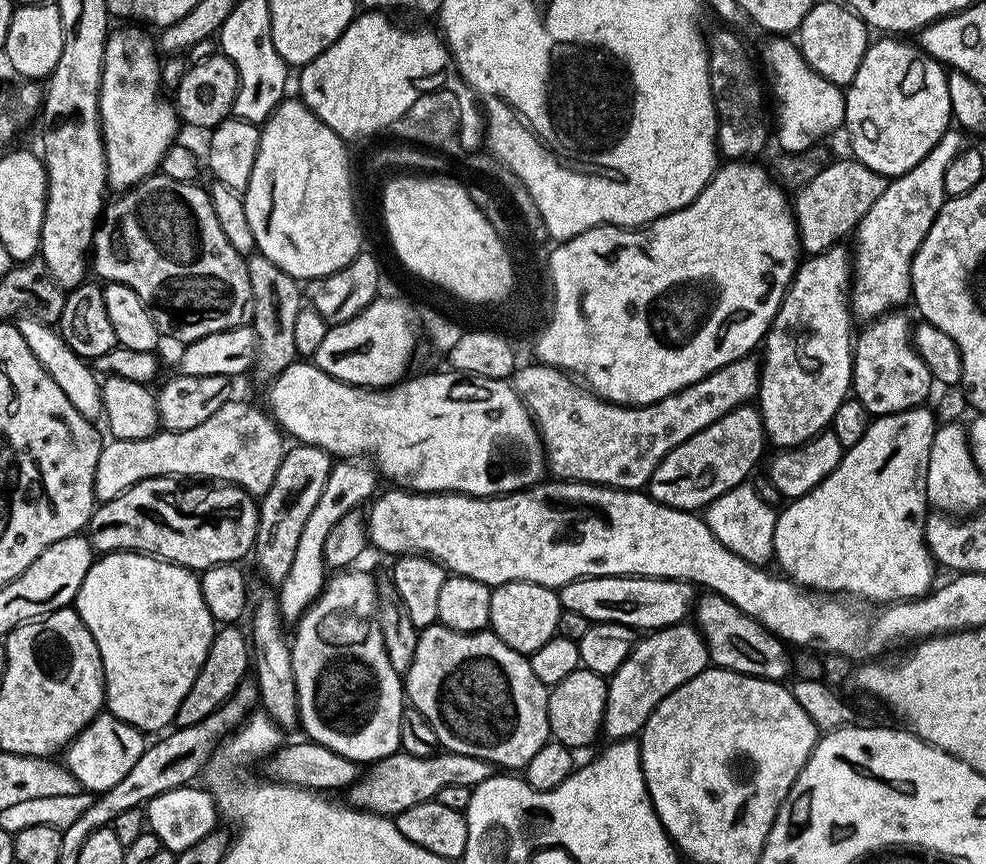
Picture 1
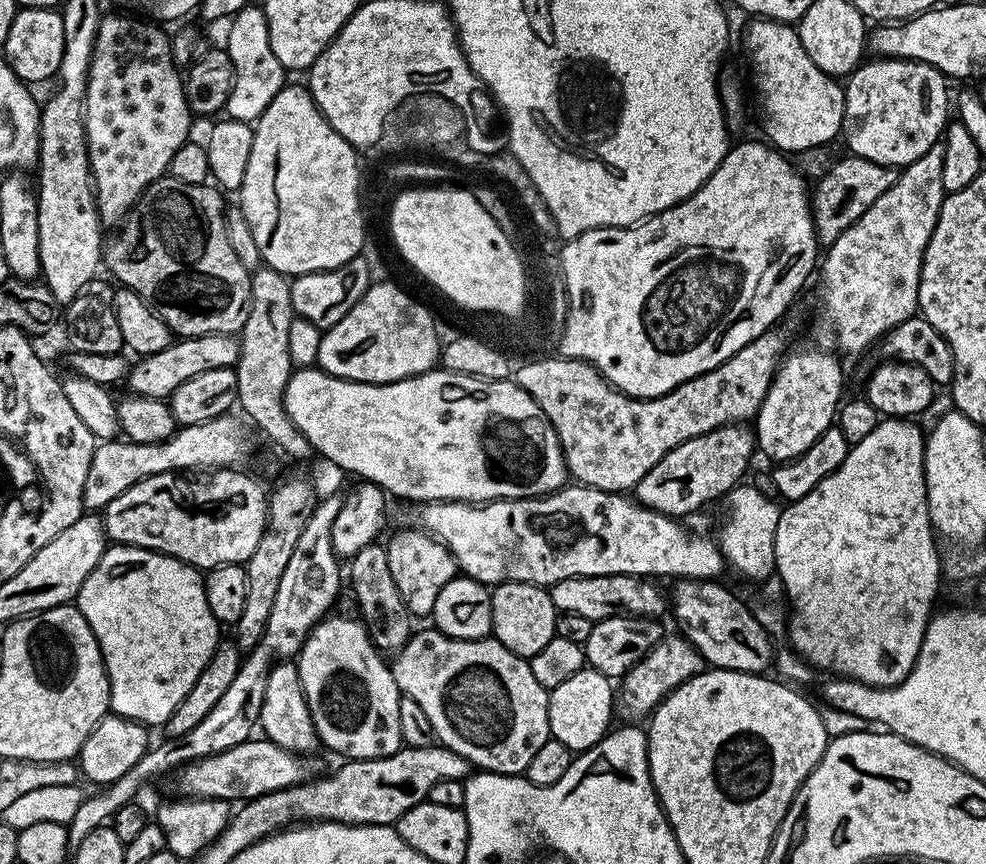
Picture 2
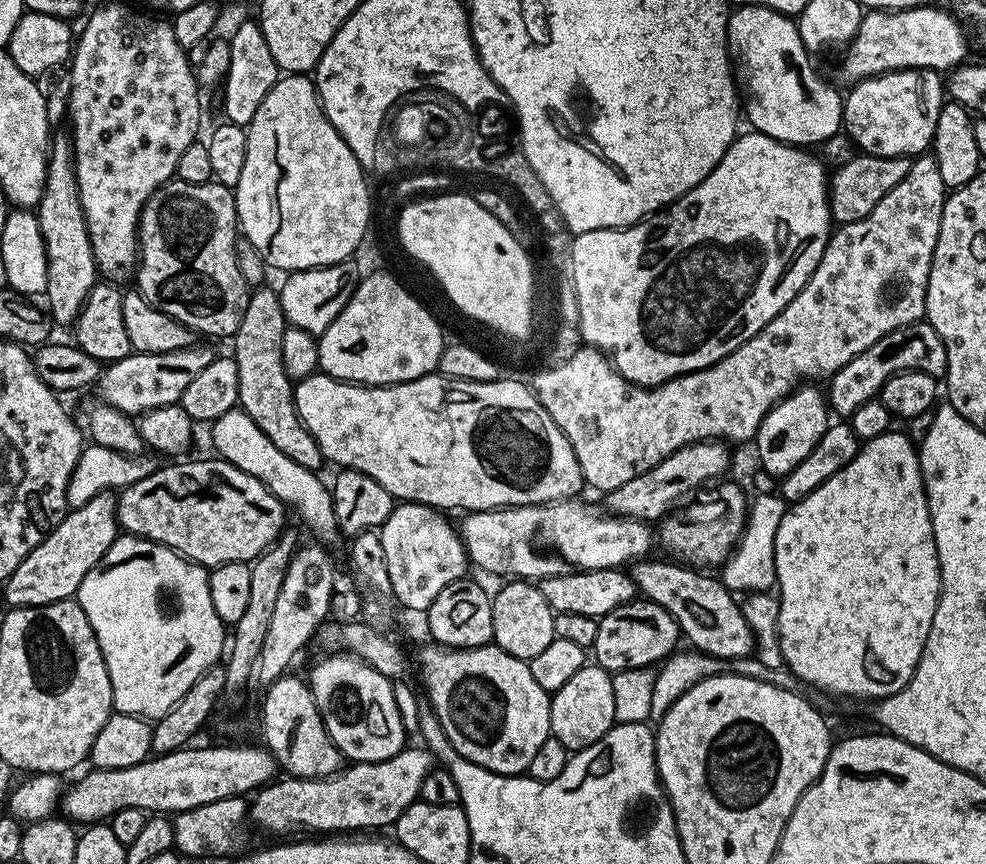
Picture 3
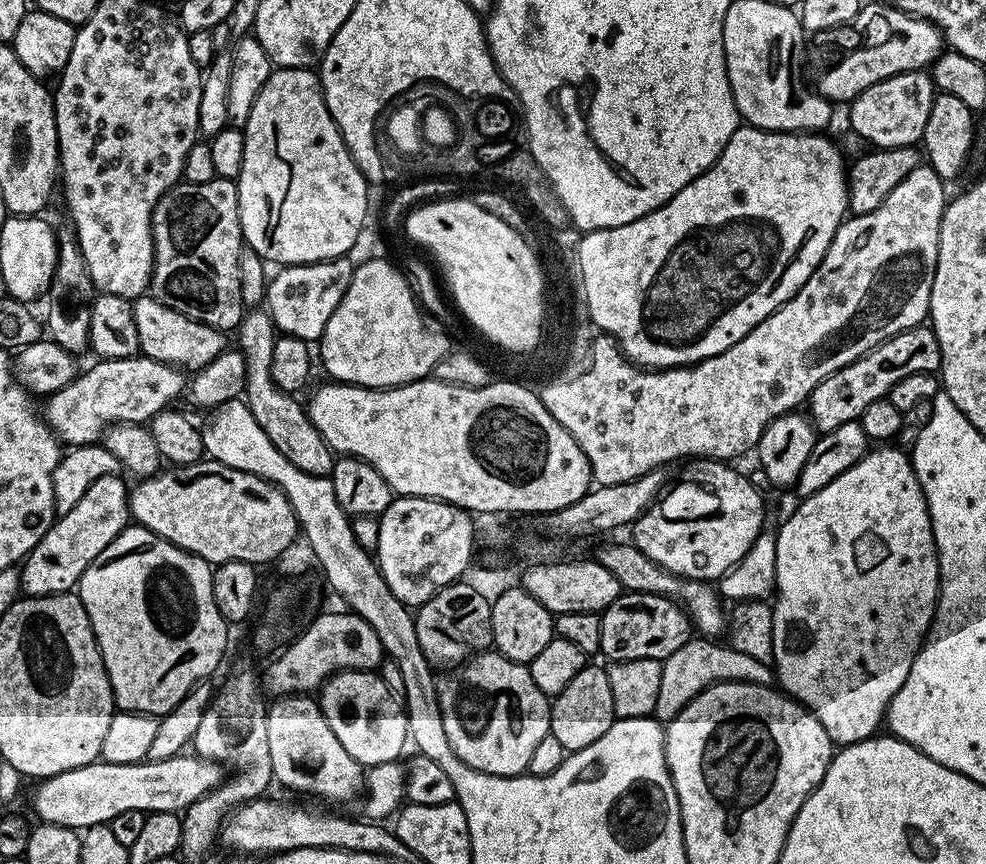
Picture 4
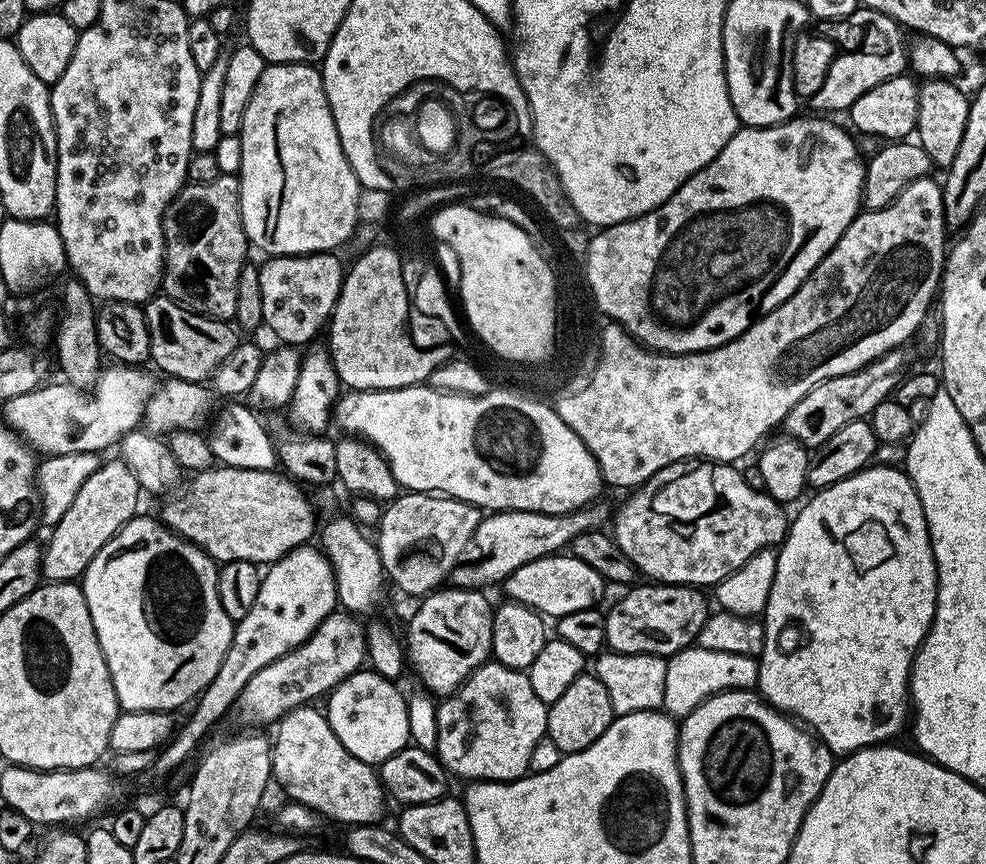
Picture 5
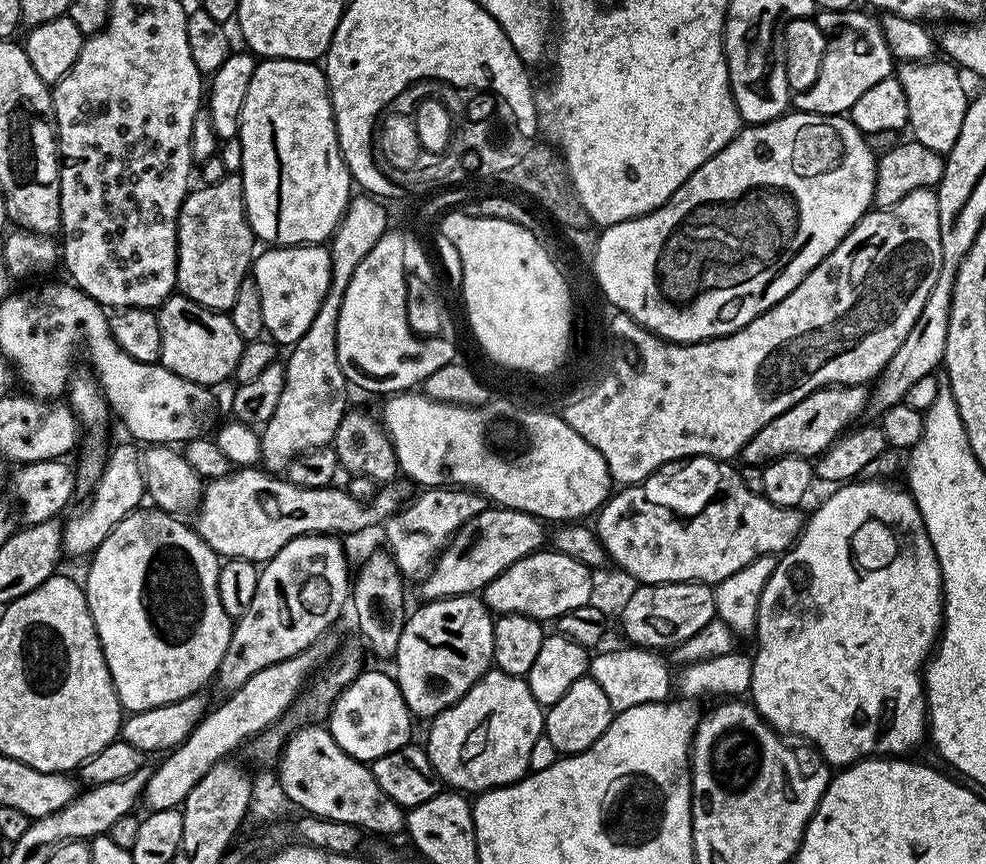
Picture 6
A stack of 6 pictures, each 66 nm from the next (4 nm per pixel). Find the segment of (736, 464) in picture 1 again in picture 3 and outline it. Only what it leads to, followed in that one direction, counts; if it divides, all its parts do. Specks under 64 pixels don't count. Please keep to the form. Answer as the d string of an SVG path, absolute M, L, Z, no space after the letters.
M724 442L687 444L686 447L679 448L677 452L667 456L662 462L658 462L658 466L646 470L646 474L638 474L638 478L630 478L630 482L618 486L618 490L607 493L603 497L605 504L603 507L611 515L624 516L627 520L659 522L681 501L688 498L683 496L690 495L695 488L700 488L703 484L711 485L723 477L720 475L727 470L728 463L732 460L728 448L729 445Z

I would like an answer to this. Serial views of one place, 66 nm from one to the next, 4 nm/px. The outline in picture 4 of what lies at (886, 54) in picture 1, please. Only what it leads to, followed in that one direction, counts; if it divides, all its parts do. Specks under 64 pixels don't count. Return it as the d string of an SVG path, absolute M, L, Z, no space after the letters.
M917 70L903 72L897 76L886 78L874 86L870 86L855 100L851 101L852 113L848 116L847 123L858 134L869 140L877 149L882 148L911 148L919 145L924 138L926 130L926 118L930 118L930 106L934 95L932 77L927 71Z

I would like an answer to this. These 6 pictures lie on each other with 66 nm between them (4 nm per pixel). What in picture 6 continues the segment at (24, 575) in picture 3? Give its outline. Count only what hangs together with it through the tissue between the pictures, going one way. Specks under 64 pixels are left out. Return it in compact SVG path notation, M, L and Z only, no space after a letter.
M135 443L120 444L108 453L108 463L104 465L104 473L95 492L92 493L88 504L77 516L72 516L63 525L64 547L63 551L72 556L84 556L95 552L96 547L111 534L114 526L122 522L131 512L141 507L146 496L144 486L144 465L142 463L142 452Z

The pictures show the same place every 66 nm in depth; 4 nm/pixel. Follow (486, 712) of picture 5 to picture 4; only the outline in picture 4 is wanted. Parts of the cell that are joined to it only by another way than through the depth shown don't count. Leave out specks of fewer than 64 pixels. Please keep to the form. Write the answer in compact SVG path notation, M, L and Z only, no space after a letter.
M485 650L449 672L439 689L442 726L452 752L466 766L491 776L527 773L538 742L550 735L552 713L549 697L534 686L528 665Z

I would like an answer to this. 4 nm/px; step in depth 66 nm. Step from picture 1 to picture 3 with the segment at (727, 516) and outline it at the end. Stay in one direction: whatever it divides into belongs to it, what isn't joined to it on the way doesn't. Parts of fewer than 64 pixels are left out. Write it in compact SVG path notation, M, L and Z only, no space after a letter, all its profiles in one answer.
M776 492L756 494L751 497L744 522L744 533L736 541L731 556L722 565L722 571L724 571L722 579L733 594L767 592L776 588L774 542L785 511L786 501Z

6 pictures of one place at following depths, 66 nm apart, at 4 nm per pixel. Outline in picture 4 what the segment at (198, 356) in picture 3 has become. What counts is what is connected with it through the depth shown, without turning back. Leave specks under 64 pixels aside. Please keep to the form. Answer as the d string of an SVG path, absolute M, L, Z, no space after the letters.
M143 354L125 360L97 359L95 363L89 372L81 371L70 386L62 386L43 401L42 419L65 445L97 443L113 424L147 425L186 388L185 373L175 364L163 364Z

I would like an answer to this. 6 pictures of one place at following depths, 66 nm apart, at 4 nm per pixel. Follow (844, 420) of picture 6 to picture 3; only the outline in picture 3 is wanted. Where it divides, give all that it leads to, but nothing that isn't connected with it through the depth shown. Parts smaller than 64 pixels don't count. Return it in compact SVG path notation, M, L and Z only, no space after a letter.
M921 318L912 324L907 324L901 328L896 328L890 334L878 338L874 346L870 346L862 354L858 354L846 366L842 366L838 371L833 372L830 377L832 385L826 388L826 399L831 411L836 412L837 417L851 417L858 406L867 400L875 400L879 397L880 387L897 372L911 372L919 370L928 376L937 378L947 377L948 367L946 366L946 346L934 330L934 326L928 324L927 319Z

